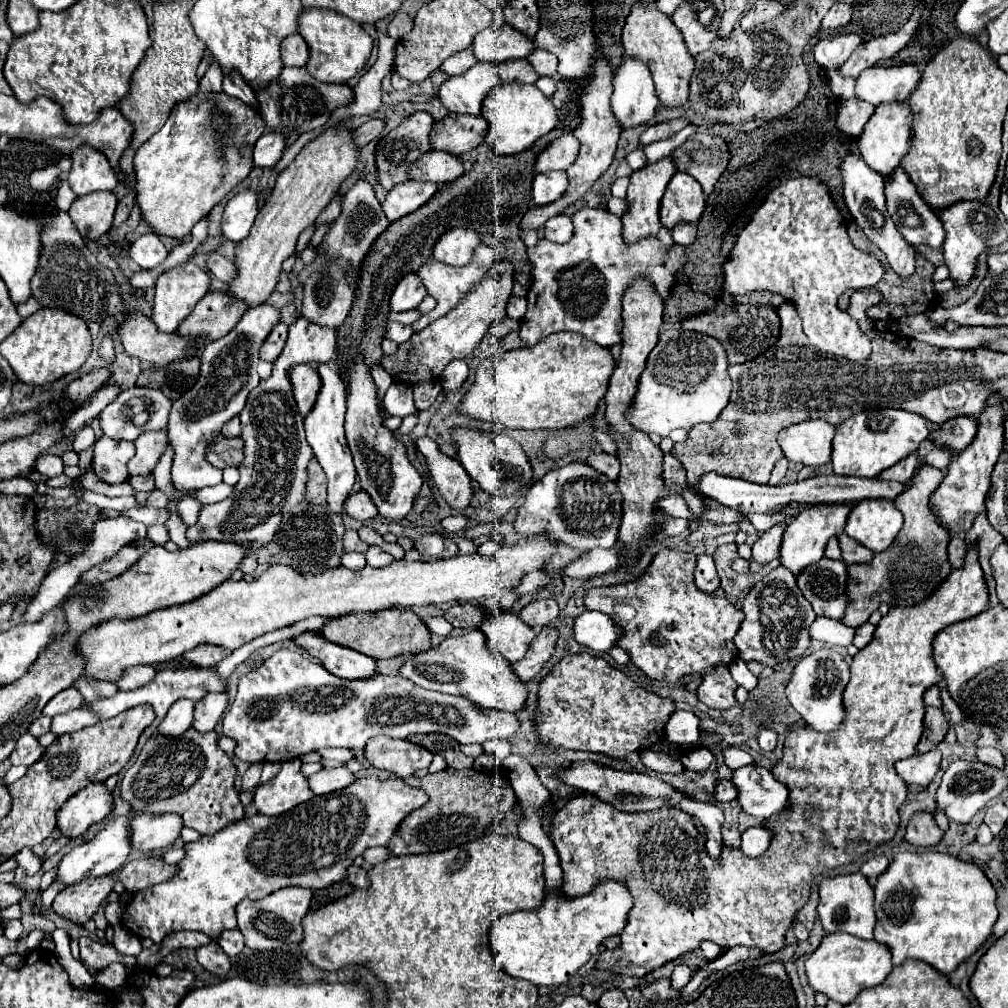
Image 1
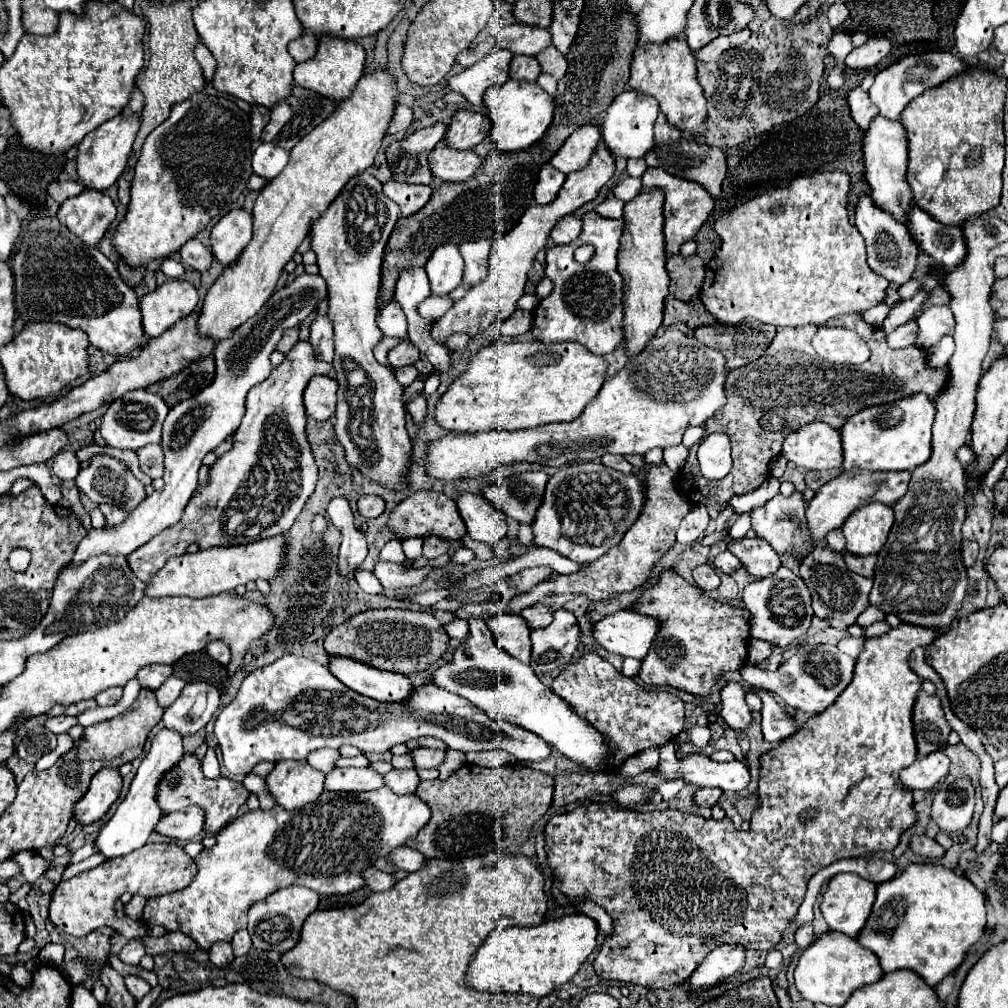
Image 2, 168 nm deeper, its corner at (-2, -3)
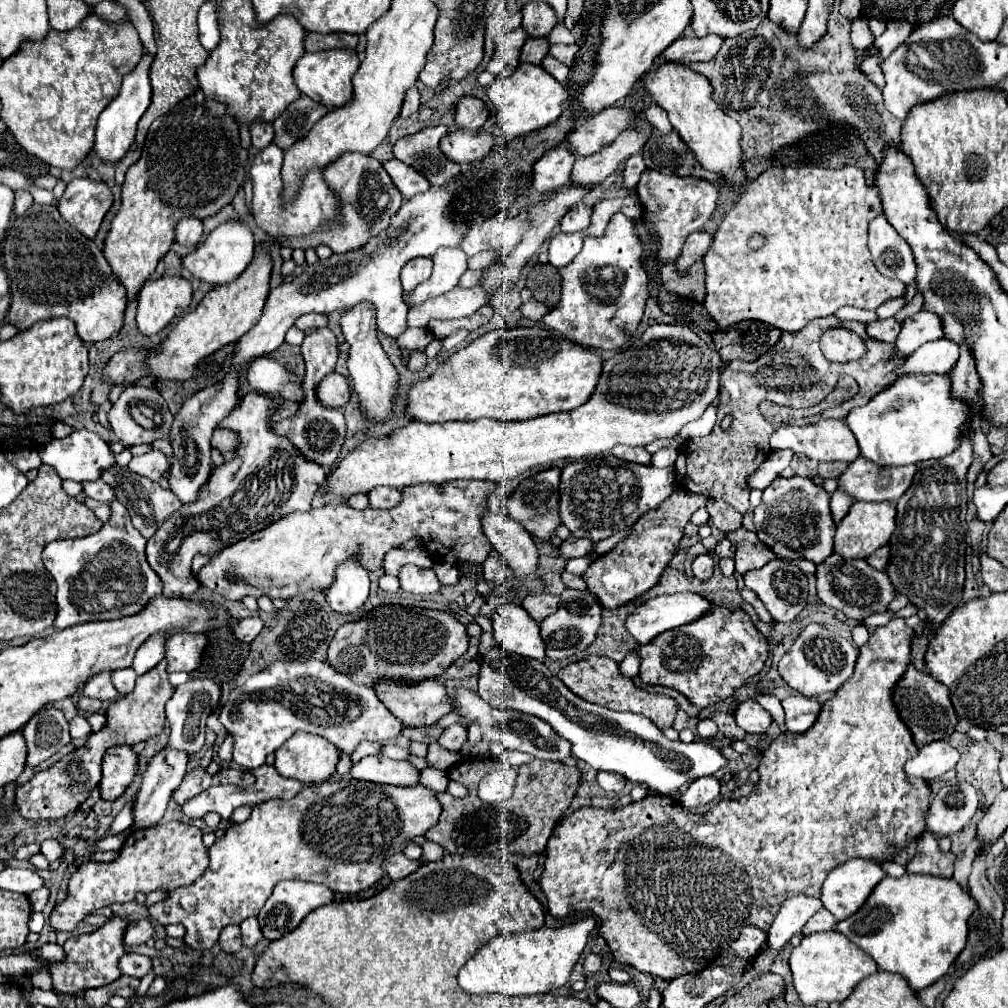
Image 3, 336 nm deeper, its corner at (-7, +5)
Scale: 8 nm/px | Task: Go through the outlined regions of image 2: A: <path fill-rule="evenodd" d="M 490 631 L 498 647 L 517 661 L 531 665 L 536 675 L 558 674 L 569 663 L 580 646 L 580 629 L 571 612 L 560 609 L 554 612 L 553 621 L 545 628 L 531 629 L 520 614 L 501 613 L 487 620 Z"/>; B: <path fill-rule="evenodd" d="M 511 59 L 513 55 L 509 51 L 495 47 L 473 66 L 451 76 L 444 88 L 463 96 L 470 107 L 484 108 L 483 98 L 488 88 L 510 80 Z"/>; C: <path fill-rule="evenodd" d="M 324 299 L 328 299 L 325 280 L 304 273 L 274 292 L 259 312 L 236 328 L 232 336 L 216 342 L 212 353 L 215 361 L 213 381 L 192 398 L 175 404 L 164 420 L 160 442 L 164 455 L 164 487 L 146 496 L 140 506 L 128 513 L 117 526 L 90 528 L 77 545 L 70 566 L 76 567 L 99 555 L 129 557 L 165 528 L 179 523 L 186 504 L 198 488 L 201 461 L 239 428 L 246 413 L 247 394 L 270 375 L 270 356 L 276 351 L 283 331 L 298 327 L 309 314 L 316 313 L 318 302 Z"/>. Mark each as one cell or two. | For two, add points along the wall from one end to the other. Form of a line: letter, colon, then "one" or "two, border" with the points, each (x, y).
A: two, border (532, 629), (529, 632), (531, 642), (529, 663)
B: one
C: one

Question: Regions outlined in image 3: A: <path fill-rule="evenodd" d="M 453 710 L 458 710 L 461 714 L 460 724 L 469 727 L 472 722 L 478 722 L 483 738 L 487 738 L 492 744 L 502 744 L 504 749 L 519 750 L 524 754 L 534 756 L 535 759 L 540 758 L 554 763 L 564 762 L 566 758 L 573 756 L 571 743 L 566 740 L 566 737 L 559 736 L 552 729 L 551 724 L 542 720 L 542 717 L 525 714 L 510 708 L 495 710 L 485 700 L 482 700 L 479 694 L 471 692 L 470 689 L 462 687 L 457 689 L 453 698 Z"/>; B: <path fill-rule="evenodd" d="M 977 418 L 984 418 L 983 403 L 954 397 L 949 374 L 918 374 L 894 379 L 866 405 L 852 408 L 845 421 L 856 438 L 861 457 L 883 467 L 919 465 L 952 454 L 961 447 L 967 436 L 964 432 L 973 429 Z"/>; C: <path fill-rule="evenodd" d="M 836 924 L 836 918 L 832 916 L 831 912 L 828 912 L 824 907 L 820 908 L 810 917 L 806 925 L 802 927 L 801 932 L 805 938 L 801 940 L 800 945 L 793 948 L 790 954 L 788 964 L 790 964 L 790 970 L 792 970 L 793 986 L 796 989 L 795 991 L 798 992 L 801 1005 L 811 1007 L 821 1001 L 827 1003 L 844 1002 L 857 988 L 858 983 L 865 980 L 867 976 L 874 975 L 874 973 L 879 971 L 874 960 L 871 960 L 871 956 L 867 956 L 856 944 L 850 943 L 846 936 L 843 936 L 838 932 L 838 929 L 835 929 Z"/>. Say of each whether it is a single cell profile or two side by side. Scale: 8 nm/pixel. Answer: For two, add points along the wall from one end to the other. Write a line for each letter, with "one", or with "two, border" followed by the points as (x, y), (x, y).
A: one
B: one
C: two, border (834, 929), (816, 931), (805, 936)

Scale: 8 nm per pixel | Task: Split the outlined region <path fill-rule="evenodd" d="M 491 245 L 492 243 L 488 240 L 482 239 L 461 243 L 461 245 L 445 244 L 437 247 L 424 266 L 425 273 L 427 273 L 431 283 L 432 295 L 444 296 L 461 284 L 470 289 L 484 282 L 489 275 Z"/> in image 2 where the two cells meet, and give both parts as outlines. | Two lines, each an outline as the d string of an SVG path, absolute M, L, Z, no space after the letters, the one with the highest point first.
M484 239L461 243L460 252L464 261L461 284L467 289L473 288L487 279L491 245L492 243Z
M445 244L437 247L424 269L431 283L432 295L448 295L462 282L464 261L460 245Z

